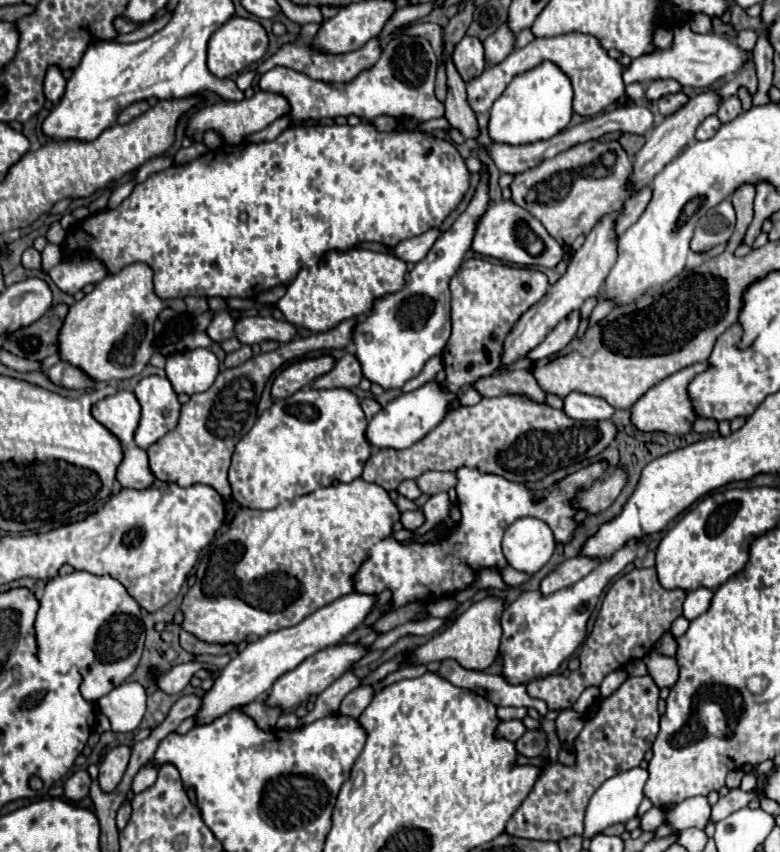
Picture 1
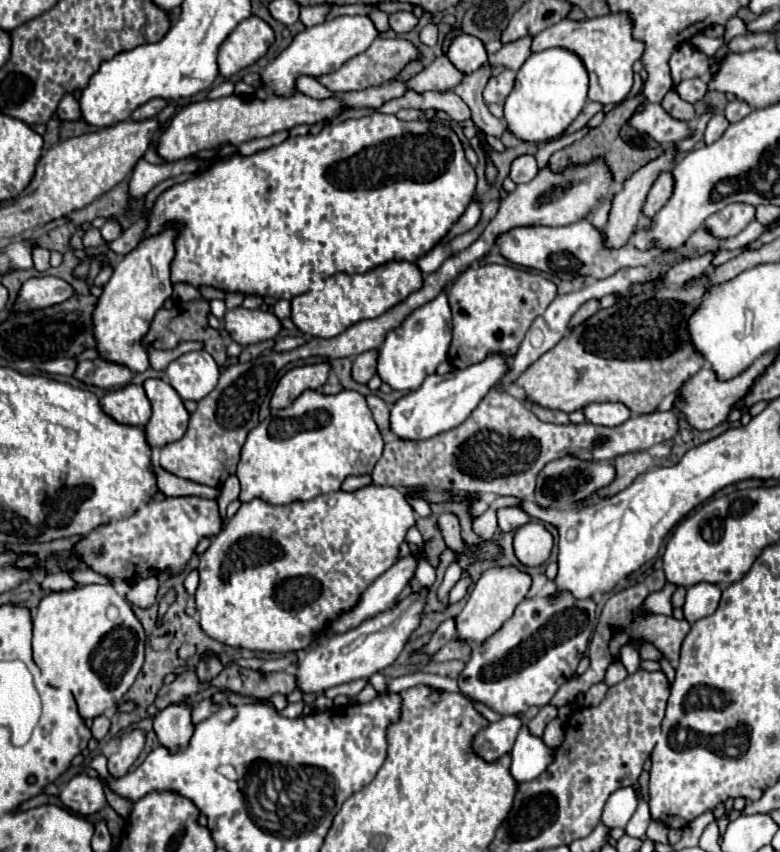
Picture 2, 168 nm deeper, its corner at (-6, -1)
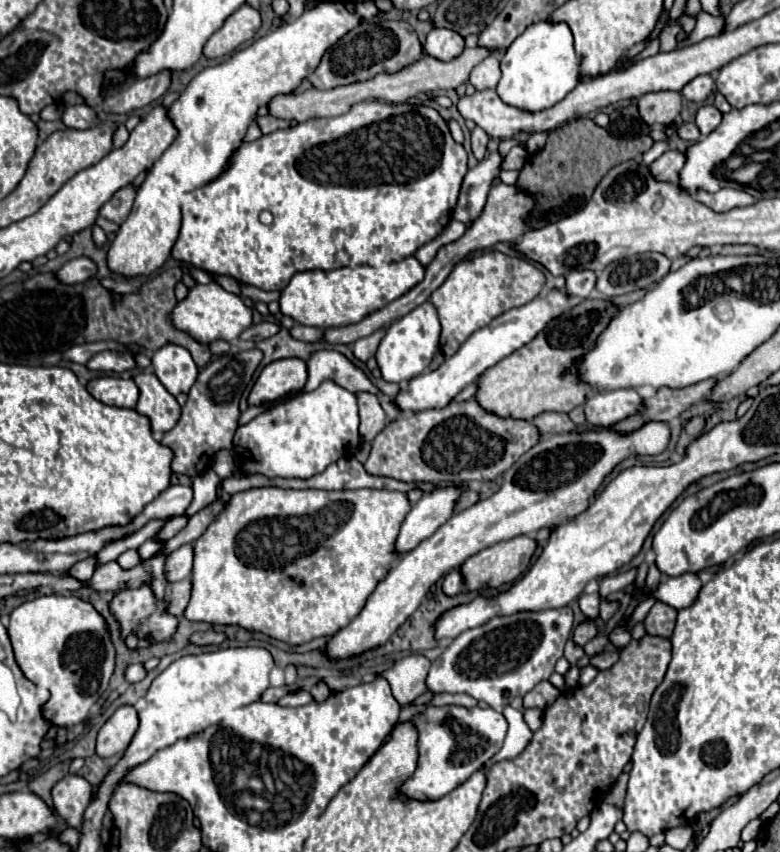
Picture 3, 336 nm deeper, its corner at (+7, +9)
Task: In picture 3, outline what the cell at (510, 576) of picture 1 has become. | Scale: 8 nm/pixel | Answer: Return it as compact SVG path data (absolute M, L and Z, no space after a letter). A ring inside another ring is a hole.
M467 489L465 493L461 493L461 501L457 501L457 509L455 509L453 513L461 513L463 509L467 509L467 507L475 505L475 503L477 503L477 499L479 499L477 491L473 491L473 489Z

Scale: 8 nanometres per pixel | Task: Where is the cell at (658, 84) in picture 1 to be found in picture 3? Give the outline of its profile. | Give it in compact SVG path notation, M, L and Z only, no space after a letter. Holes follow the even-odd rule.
M713 75L695 77L693 81L689 81L689 85L685 85L685 89L681 89L681 95L685 99L691 99L695 103L701 103L701 101L705 101L713 93L713 89L715 89L713 85L715 85Z

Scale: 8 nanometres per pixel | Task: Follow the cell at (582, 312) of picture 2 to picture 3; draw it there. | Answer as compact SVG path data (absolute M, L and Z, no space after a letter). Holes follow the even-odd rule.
M571 271L567 273L565 293L573 299L585 299L595 289L595 273L593 271Z

